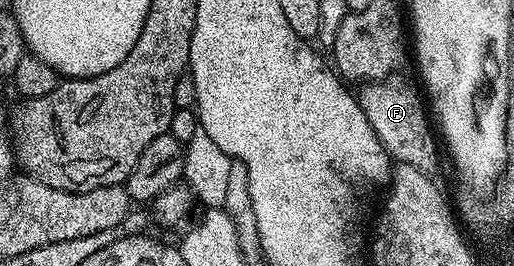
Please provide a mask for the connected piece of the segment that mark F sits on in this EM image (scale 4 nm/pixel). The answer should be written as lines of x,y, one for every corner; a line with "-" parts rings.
387,78
381,82
370,82
360,92
360,110
366,120
376,130
380,142
398,164
411,164
421,172
433,173
438,164
438,148
434,145
434,136
430,133
432,120
426,117
427,109
424,100
417,96
410,88
397,84
397,79

